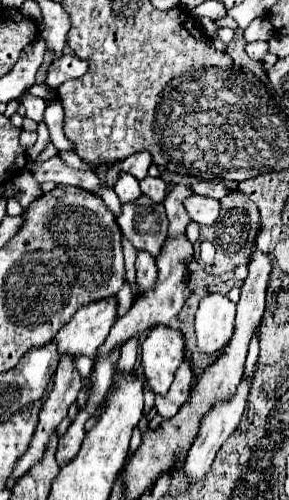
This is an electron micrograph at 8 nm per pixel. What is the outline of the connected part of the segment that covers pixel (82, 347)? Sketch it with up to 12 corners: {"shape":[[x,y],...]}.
{"shape":[[116,296],[82,306],[56,334],[60,354],[96,358]]}

